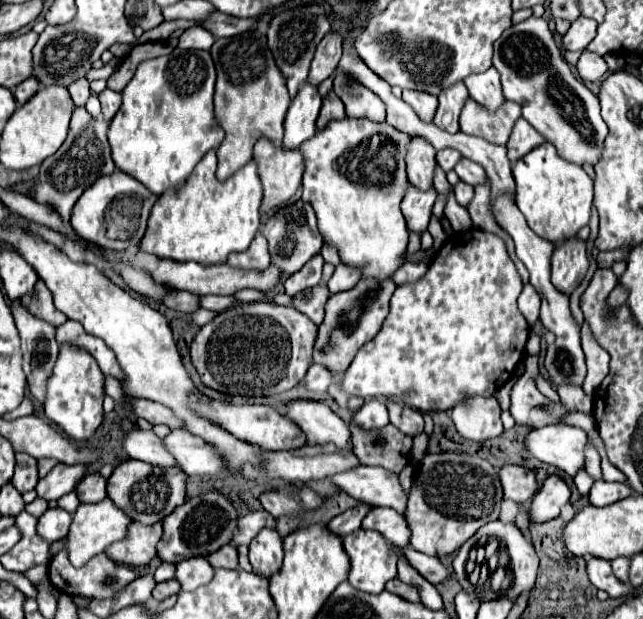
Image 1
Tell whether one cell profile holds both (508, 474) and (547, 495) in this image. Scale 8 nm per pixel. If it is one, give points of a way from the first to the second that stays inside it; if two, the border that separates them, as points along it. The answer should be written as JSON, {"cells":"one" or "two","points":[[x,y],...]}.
{"cells":"two","points":[[528,506],[528,504],[533,500],[533,497],[538,493],[539,488]]}

